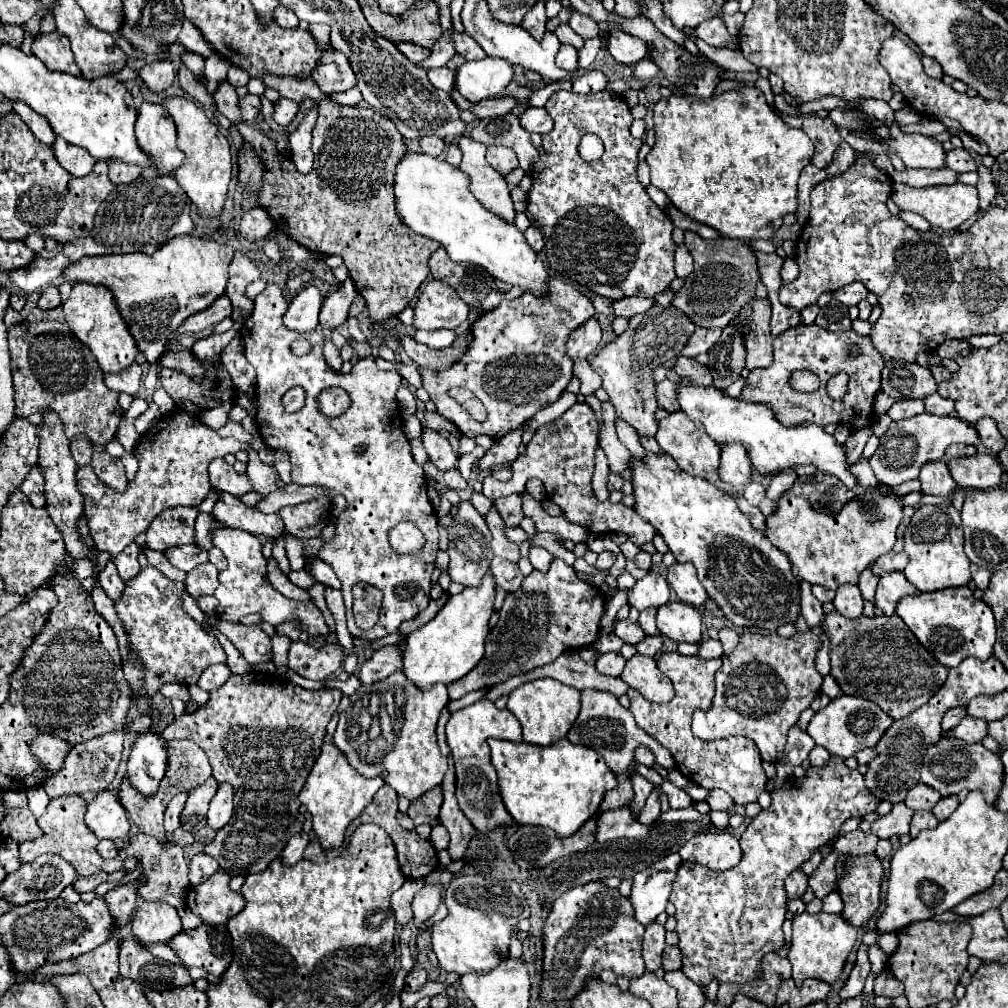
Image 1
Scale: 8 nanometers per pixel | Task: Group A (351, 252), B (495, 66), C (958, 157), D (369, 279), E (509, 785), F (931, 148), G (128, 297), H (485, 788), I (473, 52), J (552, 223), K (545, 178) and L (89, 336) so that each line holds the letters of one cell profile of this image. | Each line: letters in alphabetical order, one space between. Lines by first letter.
A D
B
C
E
F
G
H
I
J K
L

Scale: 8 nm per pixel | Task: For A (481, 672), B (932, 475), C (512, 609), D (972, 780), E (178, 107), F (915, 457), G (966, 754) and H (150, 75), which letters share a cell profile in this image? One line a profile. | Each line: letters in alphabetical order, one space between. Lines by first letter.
A C
B
D G
E
F
H

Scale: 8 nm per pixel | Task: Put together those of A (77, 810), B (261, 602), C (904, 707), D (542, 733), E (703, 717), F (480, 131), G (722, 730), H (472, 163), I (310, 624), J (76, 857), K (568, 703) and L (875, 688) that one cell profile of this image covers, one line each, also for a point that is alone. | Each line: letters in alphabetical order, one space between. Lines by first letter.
A J
B I
C L
D K
E G
F
H

